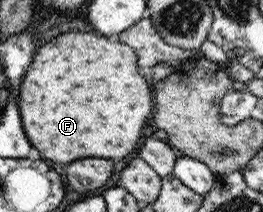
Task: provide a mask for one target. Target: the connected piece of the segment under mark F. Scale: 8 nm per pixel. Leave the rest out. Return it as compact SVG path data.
M82 31L62 33L36 49L34 59L22 79L18 107L24 131L44 159L54 163L70 163L80 157L122 159L136 149L138 137L154 103L148 81L138 75L136 59L138 57L130 47L110 43L102 35Z

